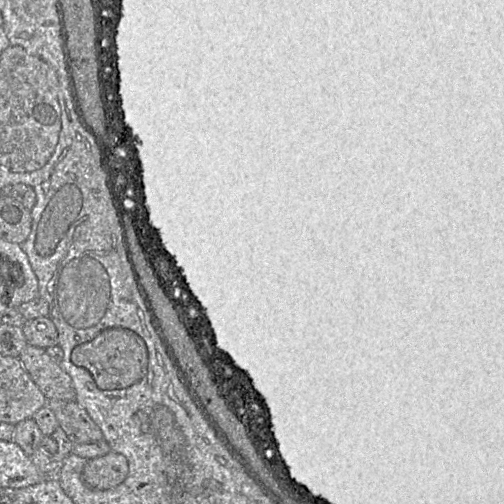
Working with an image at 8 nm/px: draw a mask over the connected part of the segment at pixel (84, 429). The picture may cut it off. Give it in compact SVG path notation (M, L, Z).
M48 400L46 406L53 411L59 426L74 445L103 440L100 428L76 401Z

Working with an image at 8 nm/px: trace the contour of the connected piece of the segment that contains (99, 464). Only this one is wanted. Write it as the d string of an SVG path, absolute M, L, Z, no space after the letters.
M110 451L104 456L88 460L81 479L88 488L104 491L120 485L128 473L127 459L122 454Z

